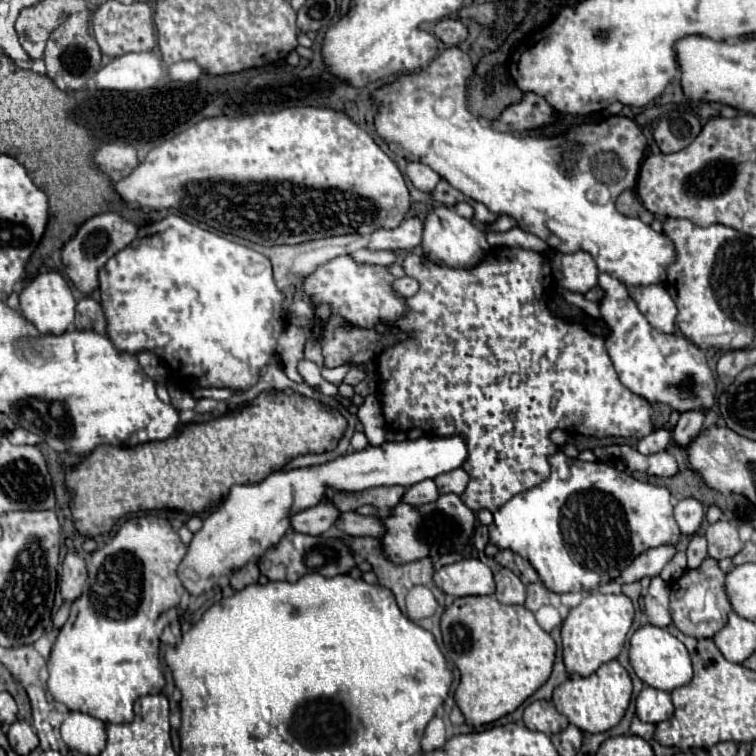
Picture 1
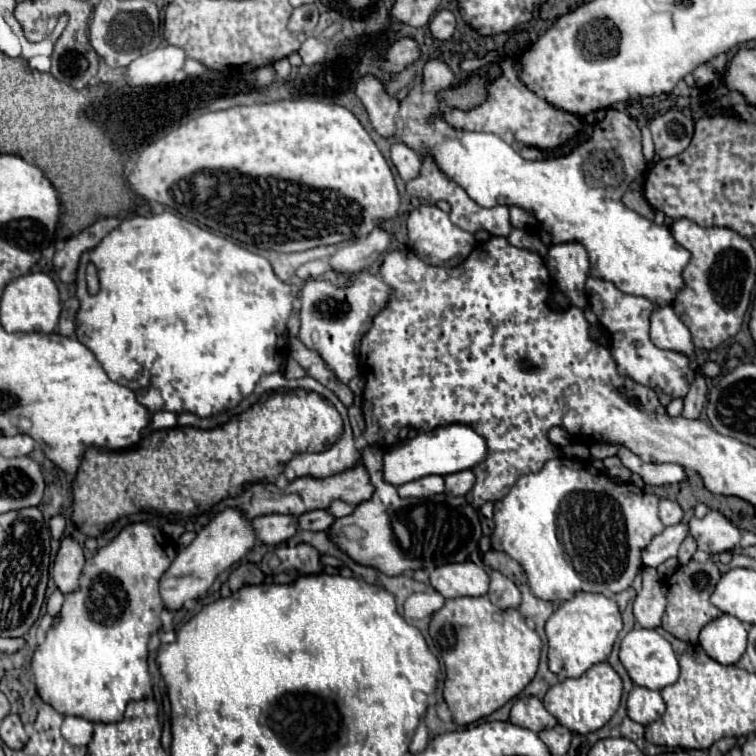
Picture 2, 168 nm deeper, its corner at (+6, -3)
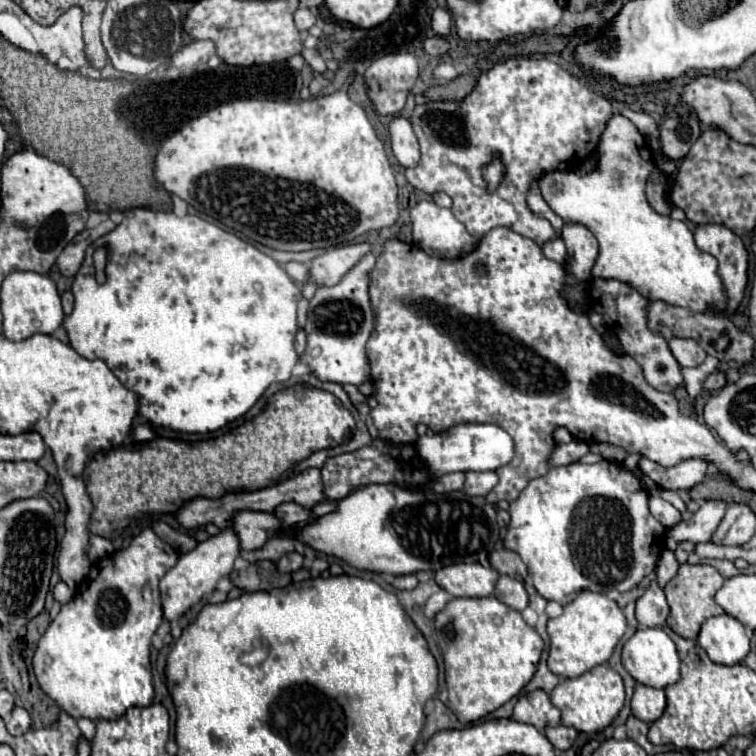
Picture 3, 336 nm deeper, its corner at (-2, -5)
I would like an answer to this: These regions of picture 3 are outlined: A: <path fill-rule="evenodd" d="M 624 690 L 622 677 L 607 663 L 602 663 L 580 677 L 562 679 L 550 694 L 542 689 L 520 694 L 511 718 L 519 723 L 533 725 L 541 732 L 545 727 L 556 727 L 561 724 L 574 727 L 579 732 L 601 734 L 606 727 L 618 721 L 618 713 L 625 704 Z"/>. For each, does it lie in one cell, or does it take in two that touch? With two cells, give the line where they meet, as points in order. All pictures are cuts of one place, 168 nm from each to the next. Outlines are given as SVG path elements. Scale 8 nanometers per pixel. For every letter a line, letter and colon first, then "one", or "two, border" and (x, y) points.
A: two, border (549, 694), (551, 702), (560, 711), (561, 723)

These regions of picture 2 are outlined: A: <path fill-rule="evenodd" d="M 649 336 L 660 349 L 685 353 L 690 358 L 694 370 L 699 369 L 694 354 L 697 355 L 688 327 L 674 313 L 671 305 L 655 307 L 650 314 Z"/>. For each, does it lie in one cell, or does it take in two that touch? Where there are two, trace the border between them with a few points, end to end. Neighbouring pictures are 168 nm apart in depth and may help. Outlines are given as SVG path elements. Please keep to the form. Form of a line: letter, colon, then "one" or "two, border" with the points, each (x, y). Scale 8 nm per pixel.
A: one

